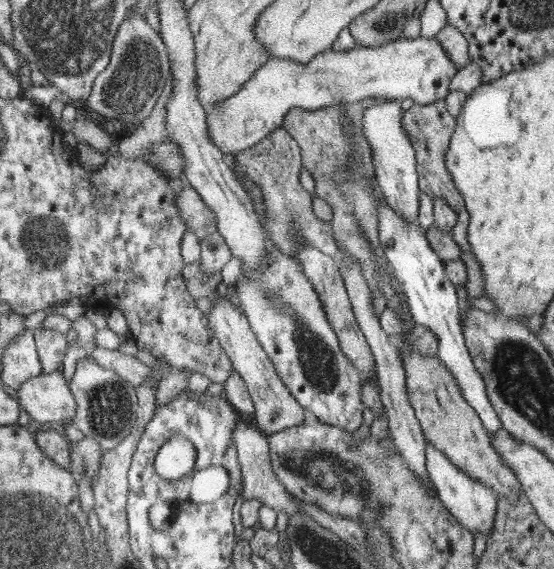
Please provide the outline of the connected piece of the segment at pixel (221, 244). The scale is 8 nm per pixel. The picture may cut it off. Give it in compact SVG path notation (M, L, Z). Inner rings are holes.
M216 230L205 236L201 241L201 269L211 275L218 272L233 256L229 244L226 244L224 237Z

